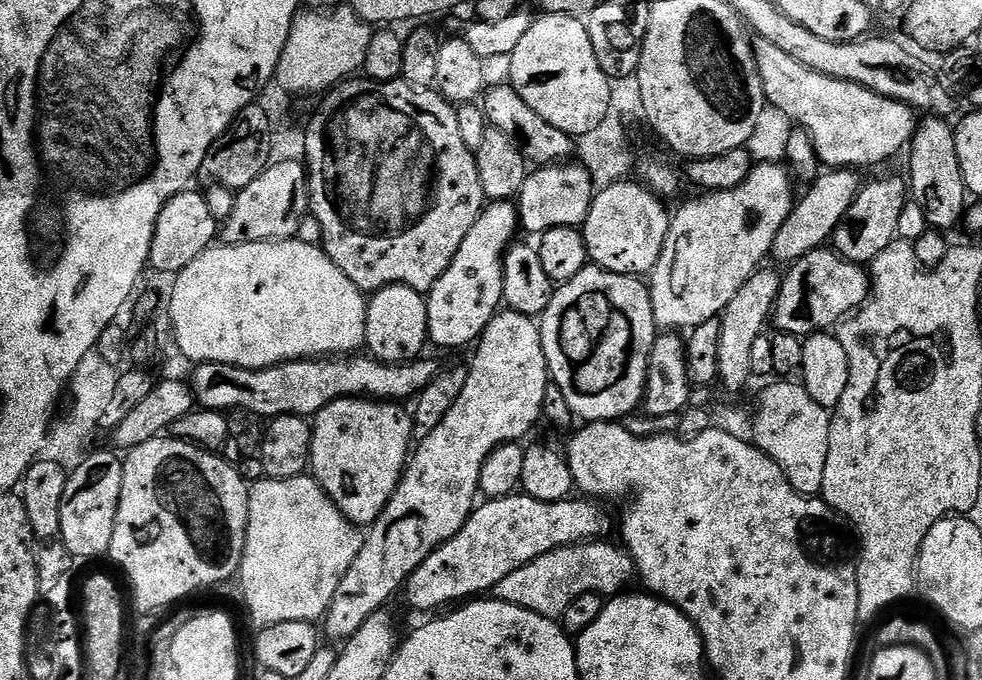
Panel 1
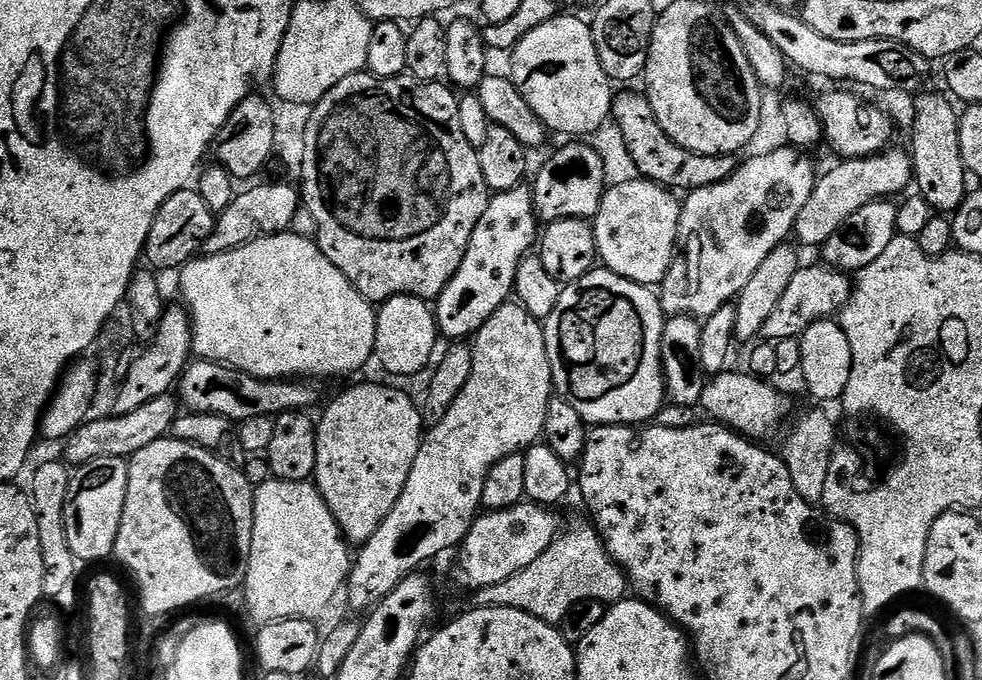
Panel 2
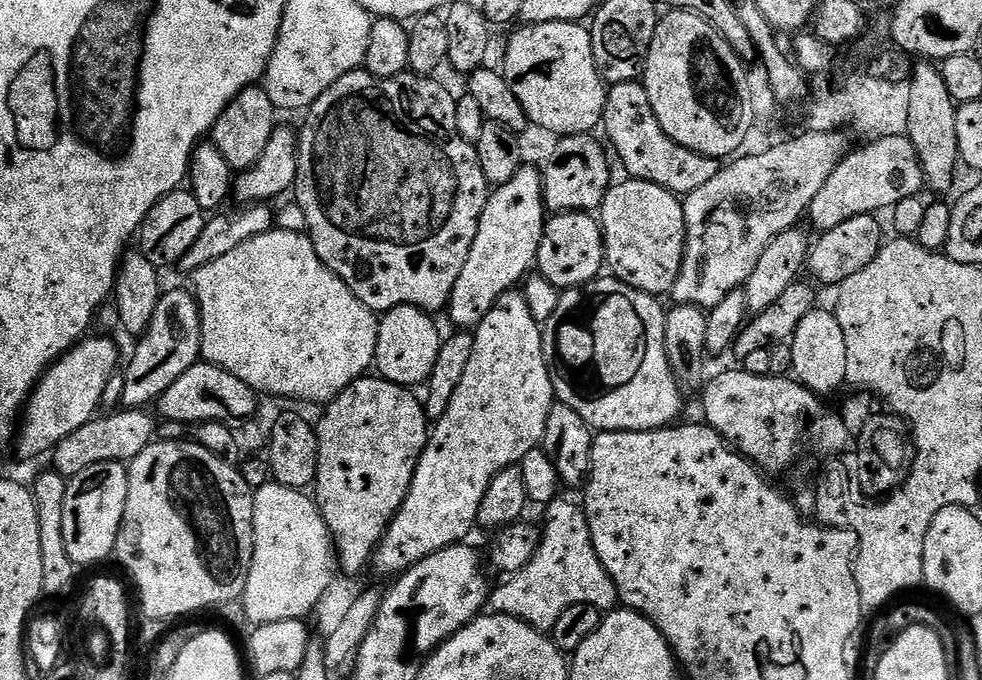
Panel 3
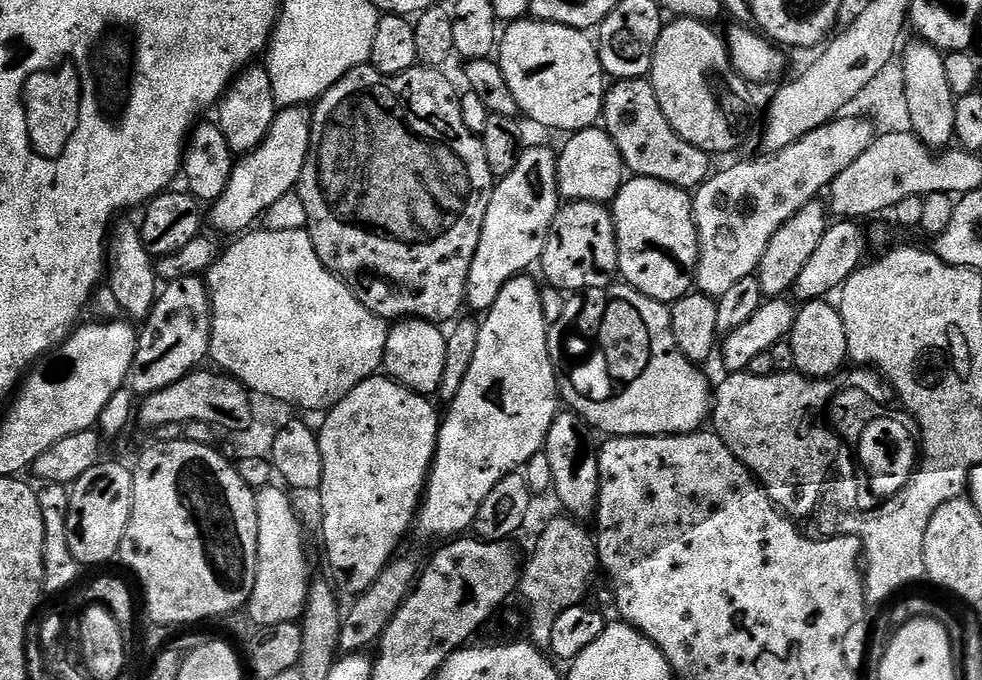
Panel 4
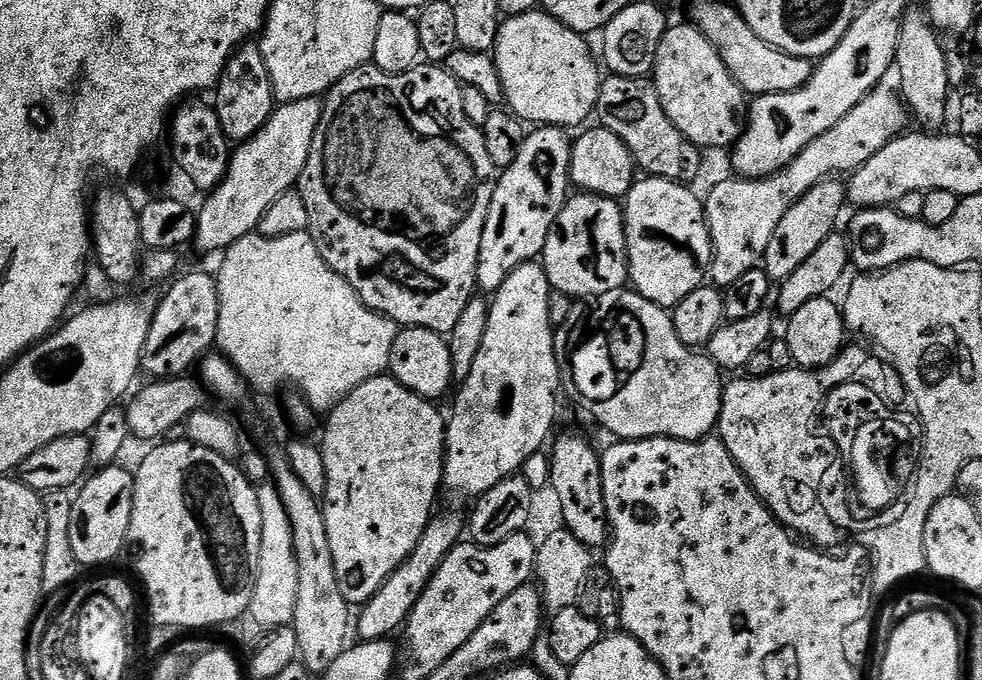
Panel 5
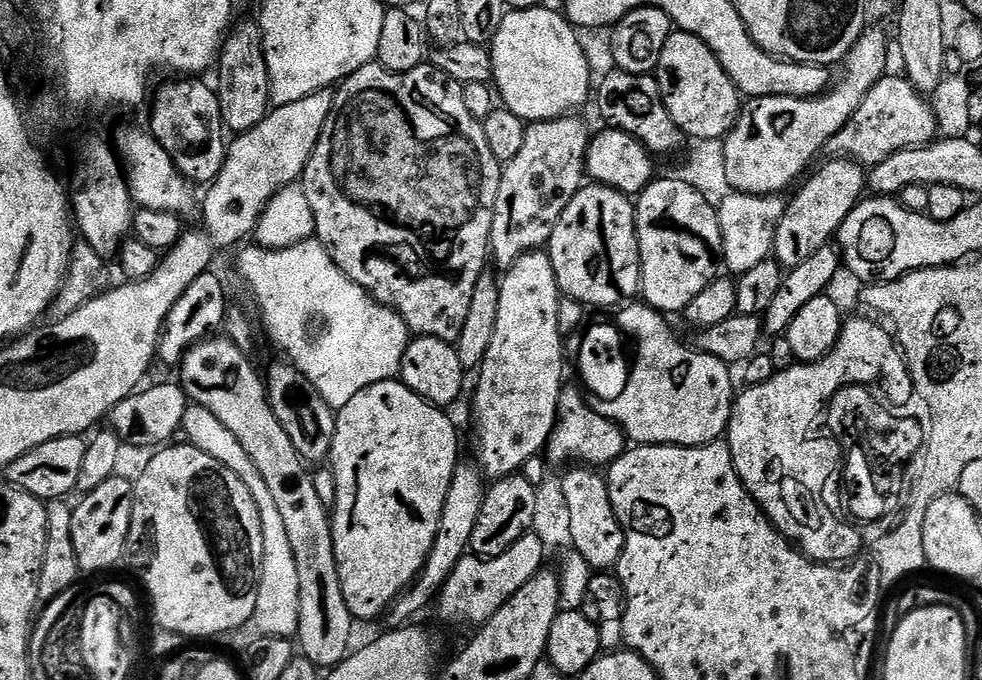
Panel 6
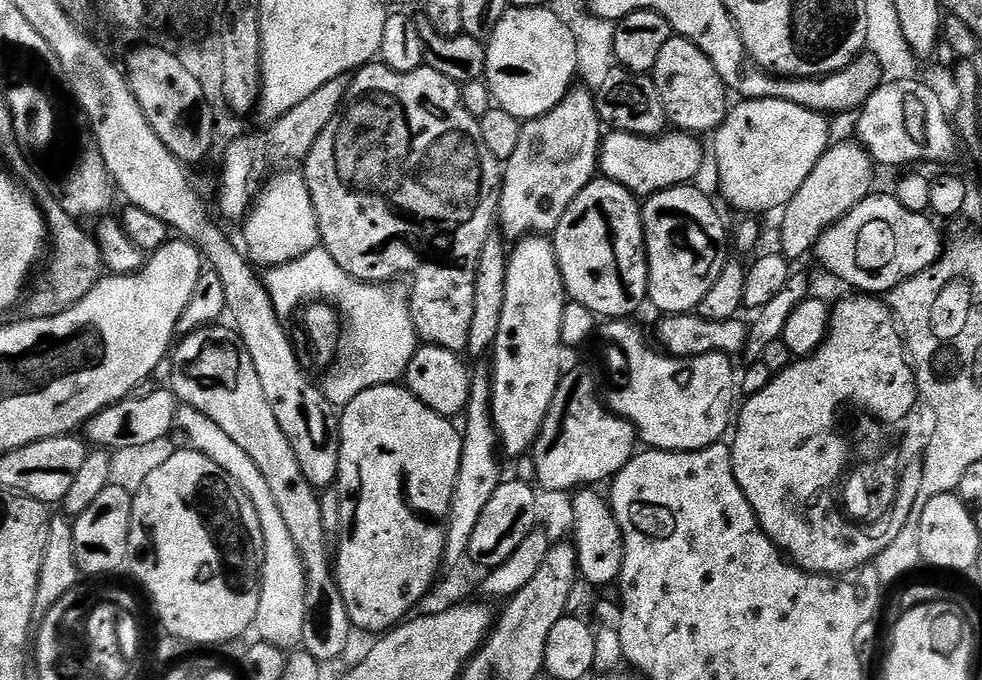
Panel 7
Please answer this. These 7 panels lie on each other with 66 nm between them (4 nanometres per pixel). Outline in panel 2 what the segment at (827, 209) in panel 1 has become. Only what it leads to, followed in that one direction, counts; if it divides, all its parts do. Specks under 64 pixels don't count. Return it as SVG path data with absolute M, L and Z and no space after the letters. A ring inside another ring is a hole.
M889 146L874 156L863 156L857 160L841 159L828 173L817 179L814 190L798 214L794 229L795 239L800 239L808 248L819 249L862 206L875 200L896 198L904 187L913 183L912 157L897 146Z

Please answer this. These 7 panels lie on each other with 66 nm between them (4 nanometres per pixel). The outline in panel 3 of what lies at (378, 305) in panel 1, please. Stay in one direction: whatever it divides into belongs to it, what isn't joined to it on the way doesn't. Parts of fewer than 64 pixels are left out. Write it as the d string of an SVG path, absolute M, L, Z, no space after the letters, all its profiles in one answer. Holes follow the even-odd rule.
M398 306L379 317L374 368L380 379L410 389L415 389L416 384L427 385L442 343L442 335L432 320L435 319L429 313L414 306Z

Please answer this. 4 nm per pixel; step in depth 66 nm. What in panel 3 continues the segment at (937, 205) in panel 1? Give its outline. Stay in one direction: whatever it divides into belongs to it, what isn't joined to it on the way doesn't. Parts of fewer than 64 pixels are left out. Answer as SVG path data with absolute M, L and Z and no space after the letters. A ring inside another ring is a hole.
M920 62L913 67L910 86L910 118L906 133L924 170L924 183L936 192L948 192L956 180L956 168L961 167L958 154L956 101L950 98L946 82L942 82L939 67L932 62Z

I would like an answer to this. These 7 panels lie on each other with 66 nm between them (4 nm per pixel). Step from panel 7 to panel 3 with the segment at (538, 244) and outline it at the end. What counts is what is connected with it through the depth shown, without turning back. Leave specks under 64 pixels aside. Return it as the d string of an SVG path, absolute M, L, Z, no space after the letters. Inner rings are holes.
M523 291L504 292L498 298L496 305L486 314L486 318L482 318L482 322L477 324L474 329L474 354L470 354L470 362L466 366L466 371L462 373L462 382L458 382L458 390L454 390L454 398L450 398L450 406L446 406L446 414L442 414L442 418L435 421L434 427L431 429L428 444L422 450L420 461L414 470L412 485L402 502L402 506L396 511L396 516L388 523L388 529L384 532L384 537L376 545L374 568L376 564L377 570L382 575L393 575L392 577L395 577L397 574L407 572L418 562L422 562L422 558L426 558L451 544L467 541L469 539L468 535L472 532L472 527L474 529L477 527L476 515L482 506L482 498L486 498L486 490L490 486L492 479L502 470L517 467L526 458L526 454L530 450L541 447L544 431L546 430L546 418L550 414L553 403L552 379L548 373L548 363L544 357L544 334L541 321L536 320L534 314L530 314L530 306L526 302Z

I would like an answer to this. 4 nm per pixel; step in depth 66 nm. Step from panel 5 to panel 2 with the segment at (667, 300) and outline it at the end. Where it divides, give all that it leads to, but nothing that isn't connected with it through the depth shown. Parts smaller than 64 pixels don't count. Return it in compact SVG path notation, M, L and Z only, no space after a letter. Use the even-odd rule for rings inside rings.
M635 178L621 179L604 193L598 212L591 221L592 233L596 239L596 254L599 263L609 268L614 274L626 278L630 282L656 286L663 281L672 268L673 259L678 251L680 239L680 206L681 201L675 200L673 193L656 184L653 180Z

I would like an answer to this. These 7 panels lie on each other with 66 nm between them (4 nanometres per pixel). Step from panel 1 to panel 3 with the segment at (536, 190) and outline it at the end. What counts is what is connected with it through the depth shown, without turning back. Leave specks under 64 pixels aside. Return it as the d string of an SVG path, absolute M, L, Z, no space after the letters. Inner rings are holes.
M595 135L566 136L555 141L556 149L548 156L548 165L543 165L544 177L544 206L549 213L559 214L562 212L587 212L595 213L600 203L606 198L609 188L614 183L612 168L608 165L608 156L604 153L605 145L595 140Z

